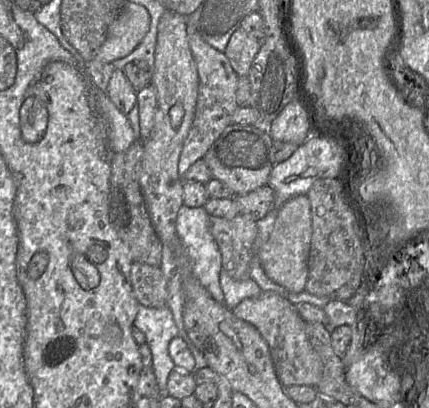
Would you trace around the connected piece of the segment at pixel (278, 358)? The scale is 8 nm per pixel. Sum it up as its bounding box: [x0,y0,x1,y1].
[232,291,322,387]

